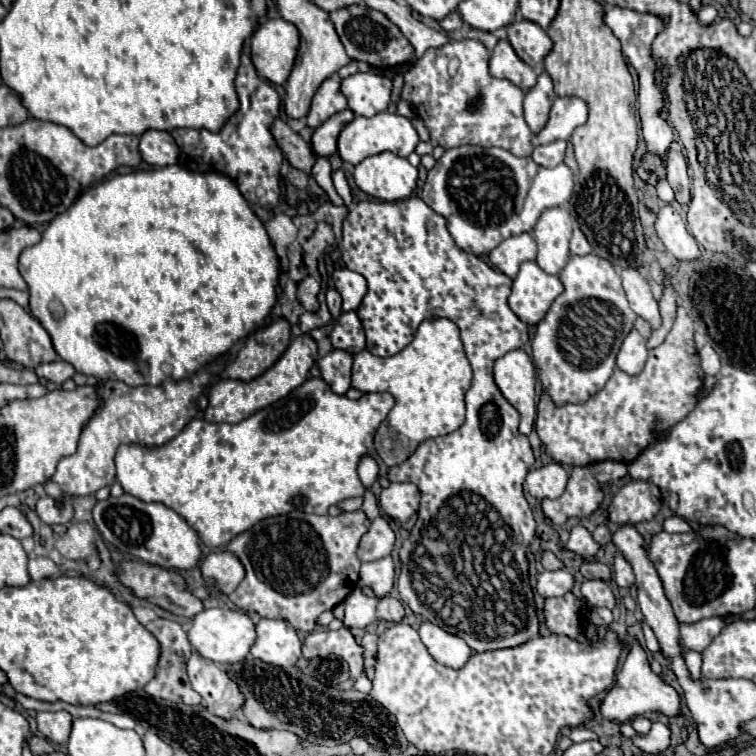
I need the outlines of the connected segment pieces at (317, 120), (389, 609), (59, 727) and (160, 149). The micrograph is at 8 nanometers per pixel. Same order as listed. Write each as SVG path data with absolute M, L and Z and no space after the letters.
M330 77L318 87L316 95L312 97L312 105L308 111L308 127L320 127L328 117L342 109L346 109L346 97L340 91L340 81L336 77Z
M392 595L380 599L380 603L378 603L378 619L398 623L398 621L404 619L404 615L406 615L404 605L398 599L394 599Z
M42 711L36 715L38 721L38 731L50 739L56 745L62 745L68 741L70 735L70 727L72 727L72 715L68 711Z
M148 129L142 137L140 137L140 153L142 159L150 165L172 165L178 159L178 147L176 141L172 139L172 135L168 131L154 131Z

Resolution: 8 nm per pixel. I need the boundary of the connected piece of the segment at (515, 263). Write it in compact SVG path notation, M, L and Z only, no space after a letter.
M530 233L508 237L496 249L492 249L488 257L492 265L496 265L504 275L514 279L524 261L536 259L536 241Z

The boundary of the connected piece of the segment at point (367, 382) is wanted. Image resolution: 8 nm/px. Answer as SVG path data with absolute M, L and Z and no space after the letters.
M438 317L422 321L414 341L406 345L400 353L384 359L384 357L372 355L368 349L362 349L360 353L354 355L354 365L352 365L352 387L356 387L362 393L388 391L396 399L396 405L388 413L386 421L382 421L374 437L376 451L388 467L404 463L404 459L408 459L412 451L416 451L416 447L428 437L448 435L464 423L464 395L470 389L470 383L472 383L472 367L464 353L460 329L454 321L438 319Z

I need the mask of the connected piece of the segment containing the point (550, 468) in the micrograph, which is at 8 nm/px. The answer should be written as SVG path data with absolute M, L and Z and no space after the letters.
M550 463L526 475L526 491L536 499L556 499L566 489L568 475L560 463Z

